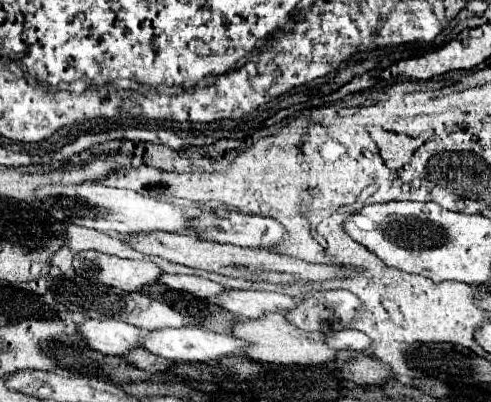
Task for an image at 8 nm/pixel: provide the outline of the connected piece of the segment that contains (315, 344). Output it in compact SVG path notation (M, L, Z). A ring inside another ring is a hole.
M277 312L257 320L241 320L235 324L231 334L251 342L251 350L247 350L245 356L257 362L281 364L281 366L309 366L309 364L325 364L335 360L335 350L327 346L323 332L305 332Z

